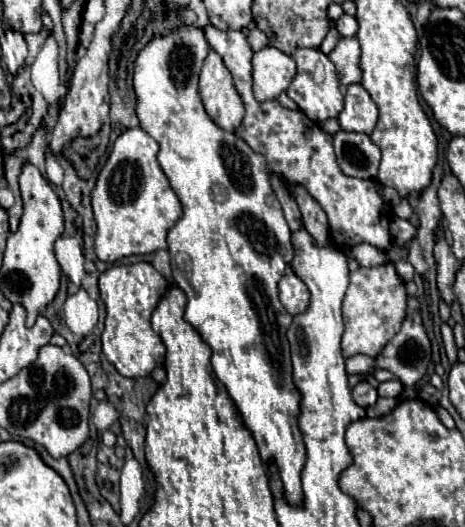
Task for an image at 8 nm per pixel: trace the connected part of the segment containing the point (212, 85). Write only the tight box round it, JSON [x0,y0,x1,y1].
[199,50,245,130]

